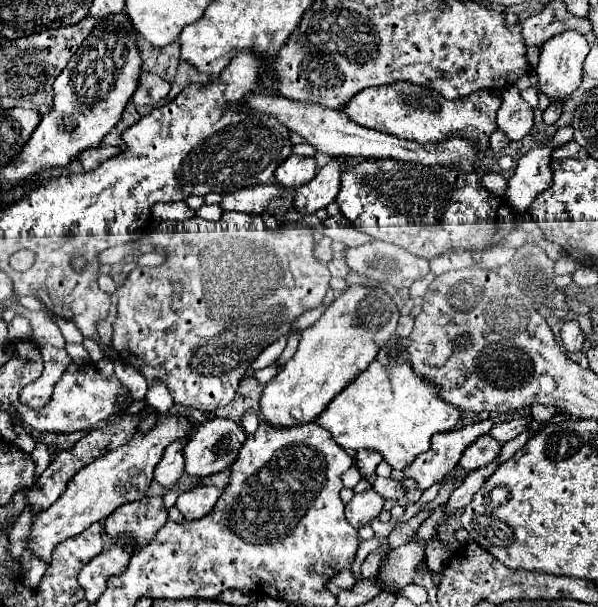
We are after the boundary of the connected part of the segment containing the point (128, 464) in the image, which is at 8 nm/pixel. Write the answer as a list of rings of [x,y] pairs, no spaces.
[[[162,417],[146,435],[140,435],[138,431],[134,437],[114,449],[102,455],[100,459],[92,461],[84,469],[80,469],[66,485],[66,491],[42,513],[32,517],[32,527],[28,533],[28,543],[26,549],[42,559],[46,565],[50,565],[52,551],[58,543],[82,533],[88,525],[96,521],[104,521],[114,509],[118,509],[124,503],[130,501],[140,501],[146,497],[146,491],[152,483],[152,475],[156,469],[156,463],[160,463],[164,449],[176,441],[182,439],[192,431],[190,419],[180,419],[180,417]]]

